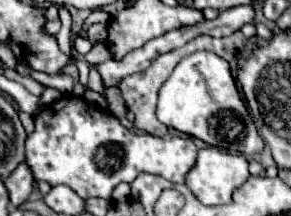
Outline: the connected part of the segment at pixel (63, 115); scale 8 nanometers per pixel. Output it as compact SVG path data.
M63 96L57 102L45 106L39 114L35 114L35 132L27 136L27 166L33 174L33 184L37 182L49 182L51 186L65 184L73 188L81 198L109 198L113 188L119 182L131 184L137 174L147 172L161 176L173 184L185 182L187 172L195 166L197 160L197 146L193 144L191 138L181 138L181 136L151 136L145 132L131 132L127 130L109 110L103 110L83 98L77 96Z

